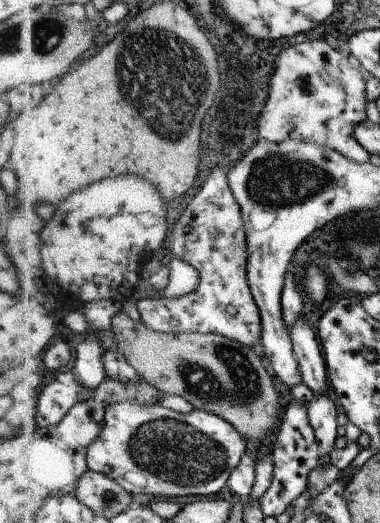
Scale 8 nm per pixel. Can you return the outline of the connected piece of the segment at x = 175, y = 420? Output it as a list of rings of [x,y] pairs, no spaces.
[[[111,403],[106,414],[103,434],[87,451],[90,470],[109,475],[118,480],[131,494],[147,493],[155,497],[187,497],[188,495],[221,495],[229,486],[233,471],[246,458],[249,441],[233,423],[206,410],[193,411],[189,415],[178,413],[161,405],[145,403]]]

